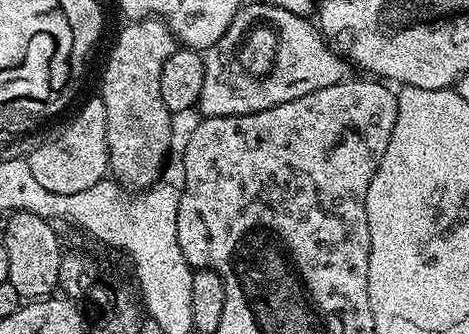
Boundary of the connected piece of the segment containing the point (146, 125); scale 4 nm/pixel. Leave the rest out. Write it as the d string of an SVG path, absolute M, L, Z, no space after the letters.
M158 18L137 19L123 24L120 36L108 55L108 64L104 67L104 80L100 83L98 97L106 107L106 145L108 146L108 166L115 182L125 189L147 189L161 178L164 158L168 155L168 146L172 143L173 112L166 109L162 101L162 65L170 57L178 44L172 37L172 31Z

